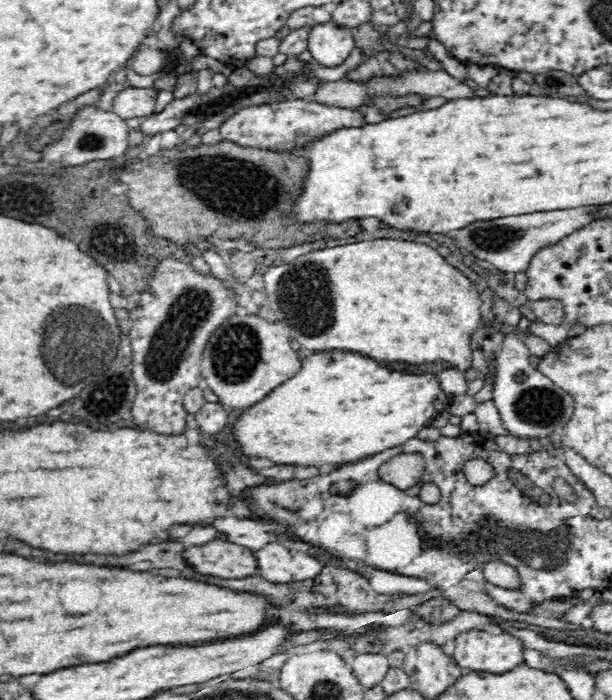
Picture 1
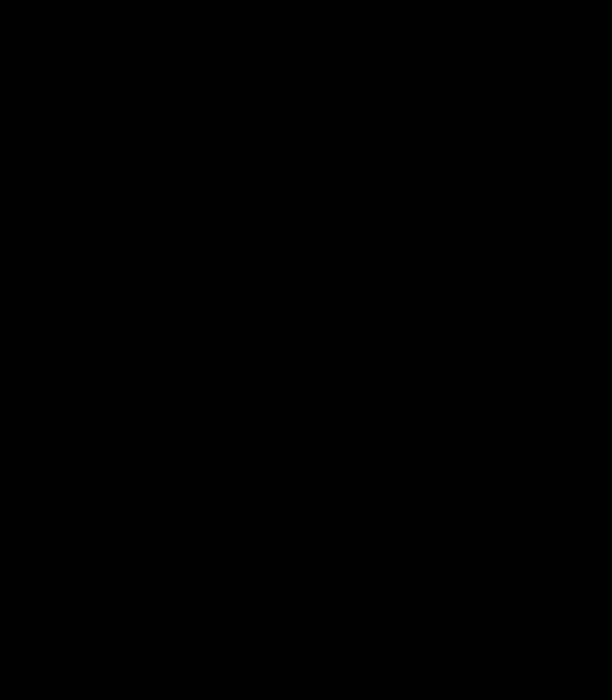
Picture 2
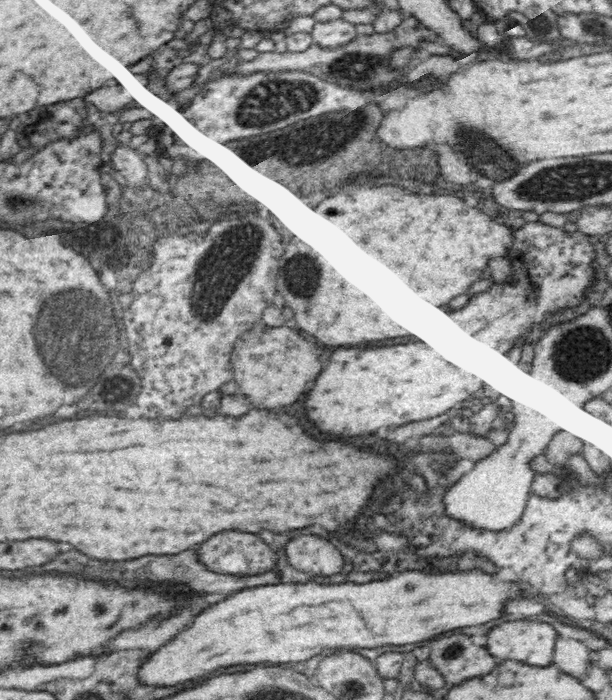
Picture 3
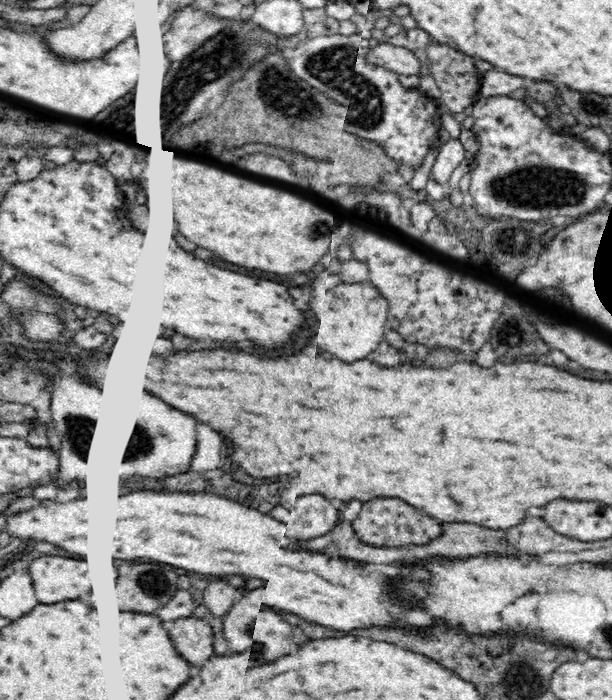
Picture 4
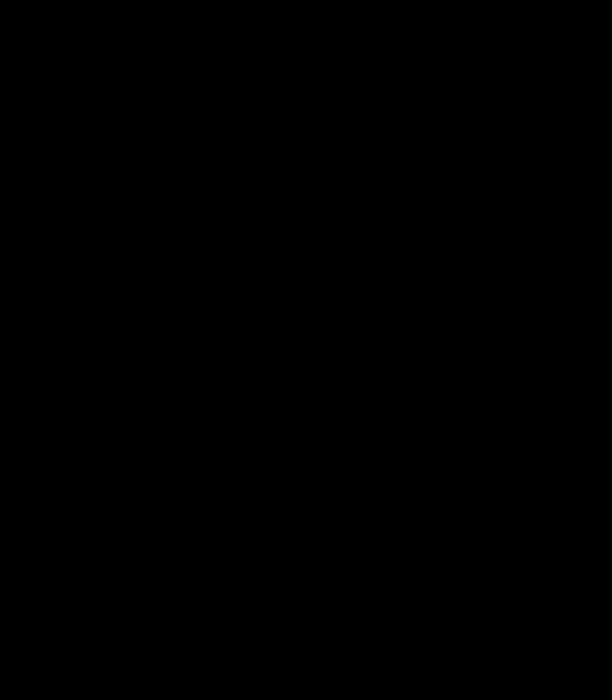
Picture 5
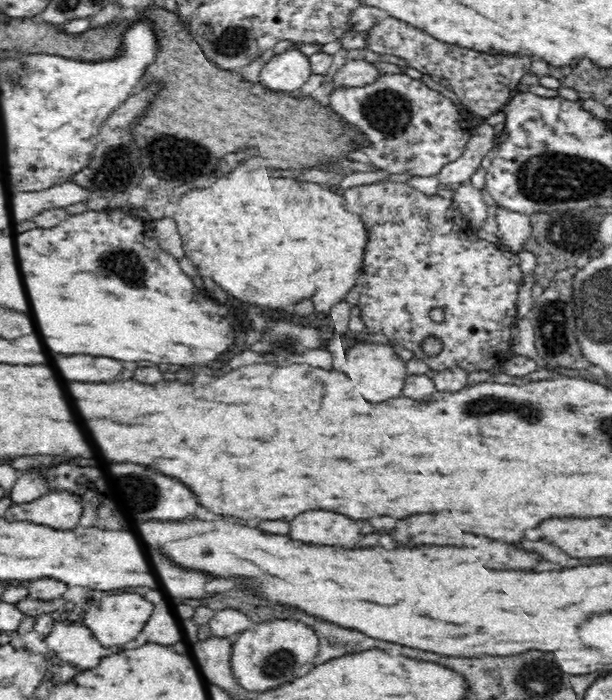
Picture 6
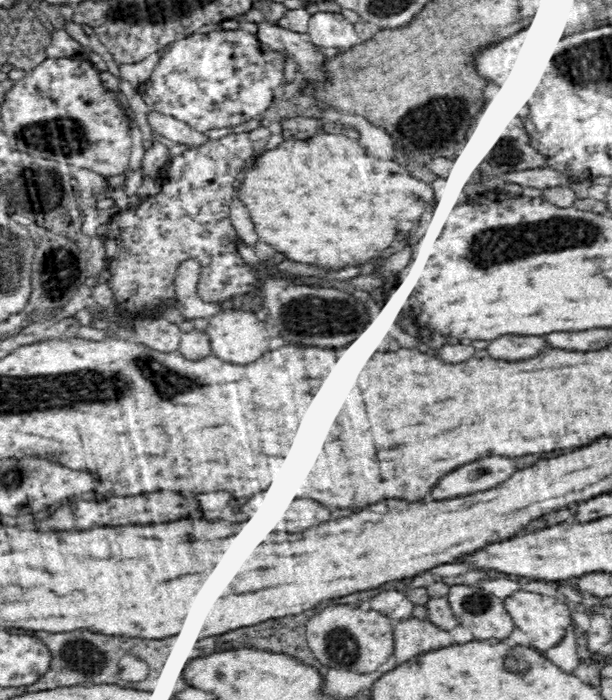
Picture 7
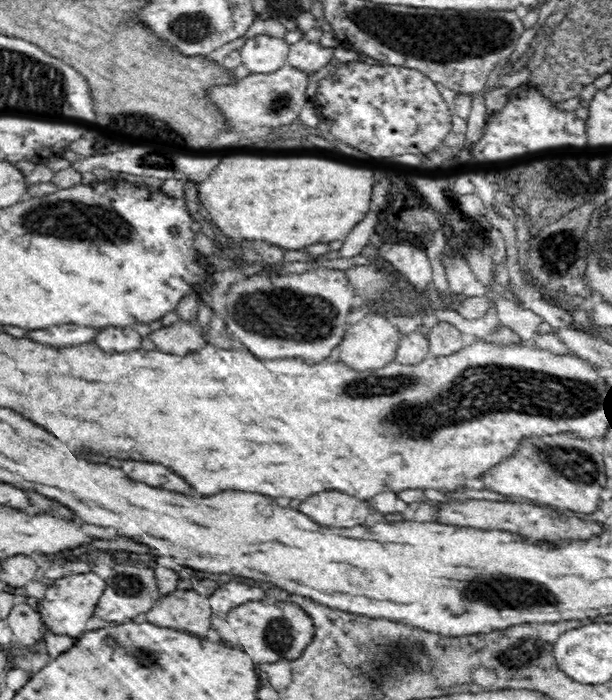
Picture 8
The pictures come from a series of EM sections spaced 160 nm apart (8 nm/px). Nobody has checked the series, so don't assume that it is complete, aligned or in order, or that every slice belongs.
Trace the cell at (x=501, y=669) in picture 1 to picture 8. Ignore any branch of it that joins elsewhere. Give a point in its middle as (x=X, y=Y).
(x=67, y=604)

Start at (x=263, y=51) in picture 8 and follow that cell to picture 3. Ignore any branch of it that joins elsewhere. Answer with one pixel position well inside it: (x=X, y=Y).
(x=335, y=34)

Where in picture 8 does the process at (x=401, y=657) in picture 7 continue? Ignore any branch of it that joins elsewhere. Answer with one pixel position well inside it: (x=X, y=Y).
(x=185, y=610)

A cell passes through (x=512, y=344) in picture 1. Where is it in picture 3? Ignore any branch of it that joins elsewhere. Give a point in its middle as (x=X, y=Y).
(x=573, y=361)

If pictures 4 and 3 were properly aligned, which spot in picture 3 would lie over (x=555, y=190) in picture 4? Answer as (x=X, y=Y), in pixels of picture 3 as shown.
(x=30, y=202)

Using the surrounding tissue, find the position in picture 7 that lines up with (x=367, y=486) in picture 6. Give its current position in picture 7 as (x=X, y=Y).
(x=233, y=462)

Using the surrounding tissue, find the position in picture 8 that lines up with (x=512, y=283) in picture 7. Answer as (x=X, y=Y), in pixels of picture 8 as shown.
(x=109, y=271)

